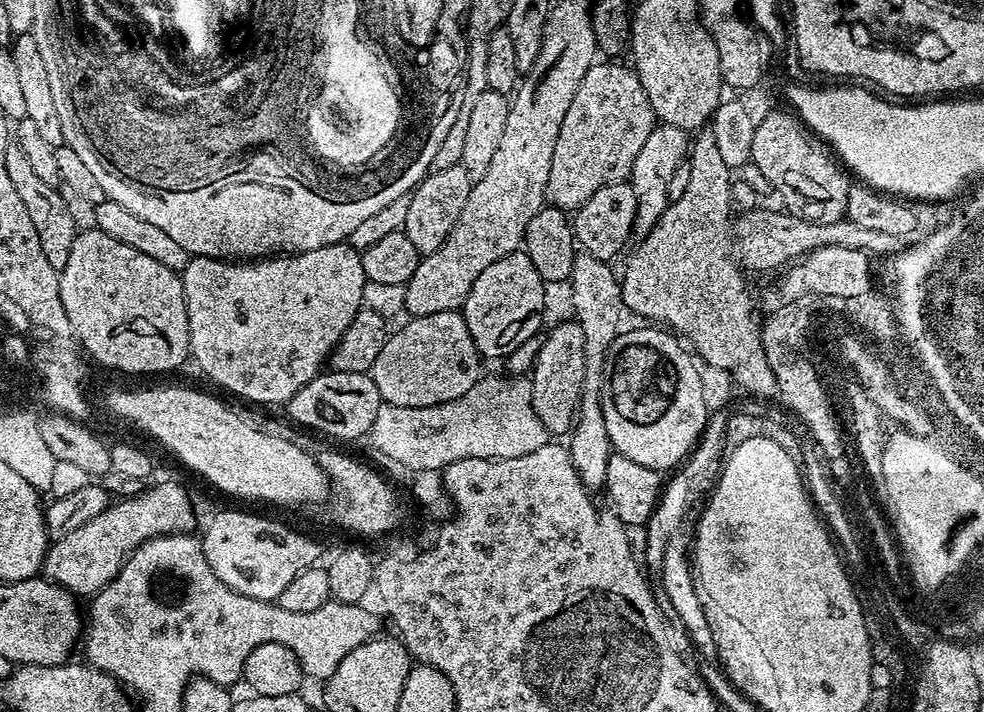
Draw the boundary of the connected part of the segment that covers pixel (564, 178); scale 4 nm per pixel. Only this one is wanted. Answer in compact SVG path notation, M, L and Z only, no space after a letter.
M592 64L590 70L586 70L586 78L582 78L582 86L578 86L578 94L574 94L574 102L570 102L570 110L566 110L562 130L558 130L558 143L554 146L554 159L550 162L548 175L547 203L572 214L590 202L602 186L625 183L631 177L634 158L638 158L646 138L650 138L650 130L654 130L657 123L646 90L642 90L642 82L629 65L627 68L624 64Z

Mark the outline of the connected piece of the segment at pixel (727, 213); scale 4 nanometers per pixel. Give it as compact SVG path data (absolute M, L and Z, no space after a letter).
M710 130L695 133L686 162L690 166L690 183L686 185L682 198L671 201L662 218L658 218L654 230L637 243L640 245L633 250L624 268L624 276L622 272L619 277L625 309L631 315L633 312L636 316L645 316L648 319L645 321L667 326L691 345L695 355L709 369L719 368L731 374L737 385L740 383L742 387L749 388L754 395L776 396L774 372L768 365L761 340L762 320L756 317L756 304L748 289L749 277L734 255L733 169L722 162L718 142L714 142L714 134Z

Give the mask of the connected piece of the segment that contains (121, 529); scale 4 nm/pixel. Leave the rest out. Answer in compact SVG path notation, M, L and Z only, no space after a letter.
M168 480L153 488L145 487L136 496L109 503L108 508L102 510L98 518L90 518L86 526L78 526L78 530L51 541L42 572L47 579L62 585L77 597L91 598L114 579L118 570L122 570L135 548L159 536L191 533L195 524L192 500L182 485Z

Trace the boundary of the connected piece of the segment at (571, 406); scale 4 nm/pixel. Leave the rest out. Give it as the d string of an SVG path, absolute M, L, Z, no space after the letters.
M569 318L565 324L556 324L540 341L540 349L530 373L534 412L553 437L571 433L576 423L576 411L584 394L586 378L586 341L579 320Z

